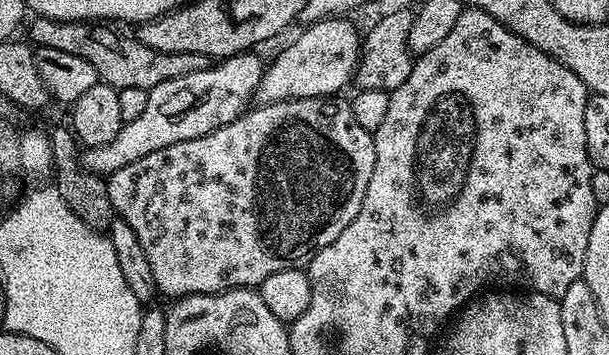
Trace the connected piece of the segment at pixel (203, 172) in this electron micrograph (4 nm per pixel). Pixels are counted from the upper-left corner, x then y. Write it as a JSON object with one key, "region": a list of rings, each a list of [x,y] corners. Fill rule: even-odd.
{"region":[[[328,95],[325,99],[308,97],[251,106],[228,125],[204,137],[180,141],[176,145],[168,145],[168,149],[156,149],[156,153],[148,153],[148,157],[140,157],[140,161],[132,161],[132,165],[116,169],[116,173],[106,179],[106,184],[115,216],[132,225],[140,246],[144,248],[148,265],[152,265],[152,277],[156,277],[157,290],[161,294],[163,291],[164,294],[171,295],[171,300],[177,301],[186,295],[211,295],[217,291],[229,291],[231,287],[257,289],[265,279],[272,277],[272,273],[305,264],[315,251],[336,241],[336,237],[344,233],[348,221],[352,221],[352,217],[360,213],[364,189],[368,189],[368,181],[372,177],[372,165],[376,165],[373,134],[356,122],[349,98]]]}

